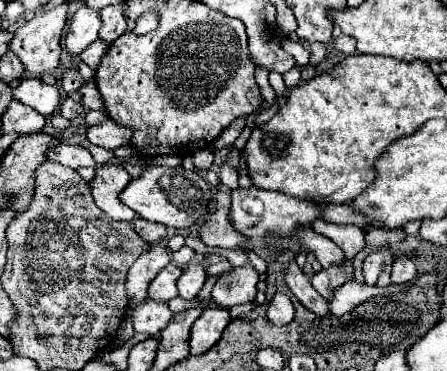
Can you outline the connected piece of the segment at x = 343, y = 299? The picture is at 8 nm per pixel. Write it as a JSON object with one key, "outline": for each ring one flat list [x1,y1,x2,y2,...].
{"outline":[[348,280,346,284,342,284,340,288,334,290,332,300,330,300,330,310,334,316,342,316,374,296,390,296,396,292,404,292,409,285,411,283,400,285,391,283,387,287,380,288,380,286,366,286,358,280]]}

